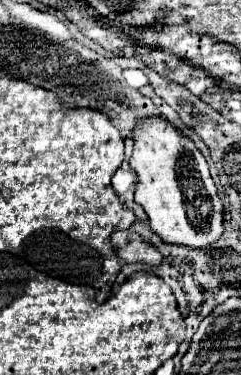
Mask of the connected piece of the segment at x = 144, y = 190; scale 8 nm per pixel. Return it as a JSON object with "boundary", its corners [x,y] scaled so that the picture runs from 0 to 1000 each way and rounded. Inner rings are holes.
{"boundary":[[[618,315],[602,320],[577,341],[560,341],[560,400],[552,400],[552,421],[544,421],[544,448],[568,459],[568,501],[560,501],[560,539],[577,549],[593,549],[593,560],[610,565],[618,576],[618,597],[627,597],[627,613],[676,640],[676,645],[701,645],[701,651],[743,651],[743,656],[776,656],[776,661],[867,661],[884,645],[900,645],[925,624],[925,539],[909,533],[909,517],[900,517],[900,501],[892,501],[892,485],[867,464],[867,443],[842,421],[842,411],[817,400],[817,389],[776,368],[759,363],[718,331],[701,331],[693,320],[676,315]]]}

